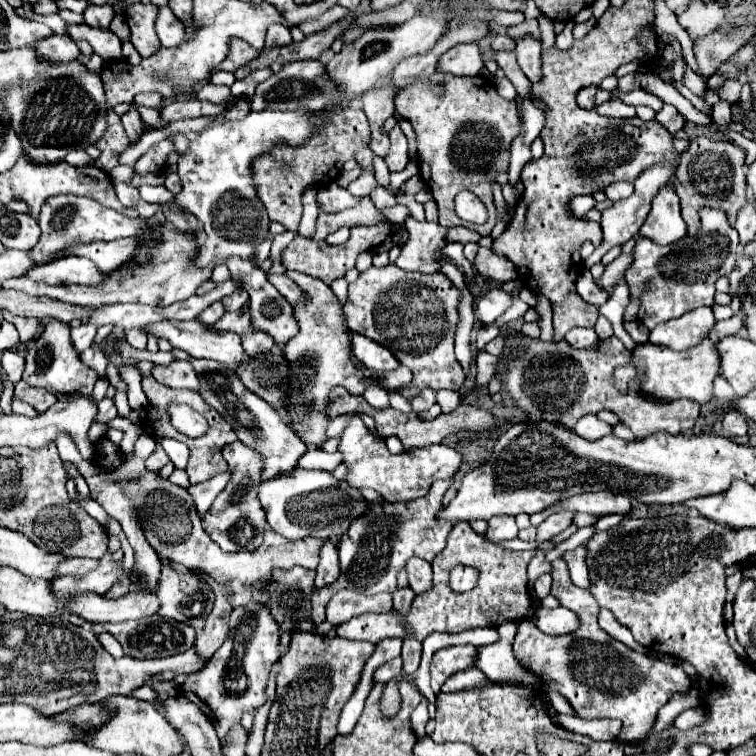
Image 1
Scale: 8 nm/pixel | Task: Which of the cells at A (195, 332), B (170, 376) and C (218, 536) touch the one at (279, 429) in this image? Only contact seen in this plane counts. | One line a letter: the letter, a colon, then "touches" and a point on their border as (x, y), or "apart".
A: touches (202, 358)
B: touches (194, 370)
C: touches (257, 455)

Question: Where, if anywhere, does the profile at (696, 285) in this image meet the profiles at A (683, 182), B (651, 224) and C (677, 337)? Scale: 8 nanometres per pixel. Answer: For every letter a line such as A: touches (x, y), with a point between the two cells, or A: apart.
A: touches (710, 208)
B: touches (662, 243)
C: touches (680, 315)

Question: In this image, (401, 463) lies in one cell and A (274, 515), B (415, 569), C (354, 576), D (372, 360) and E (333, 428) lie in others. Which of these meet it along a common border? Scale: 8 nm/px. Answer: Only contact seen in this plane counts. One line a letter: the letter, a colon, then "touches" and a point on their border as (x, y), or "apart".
A: touches (351, 486)
B: apart
C: touches (419, 496)
D: apart
E: touches (346, 425)

